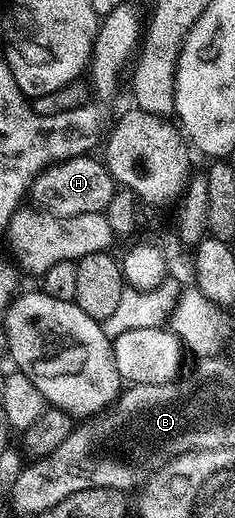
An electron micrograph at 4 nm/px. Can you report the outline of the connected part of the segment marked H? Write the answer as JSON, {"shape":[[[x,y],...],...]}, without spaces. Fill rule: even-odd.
{"shape":[[[81,154],[63,162],[53,162],[50,166],[43,166],[35,175],[28,189],[28,198],[37,209],[54,214],[58,218],[80,216],[84,212],[103,213],[110,203],[116,183],[106,170],[103,163],[90,154]]]}

